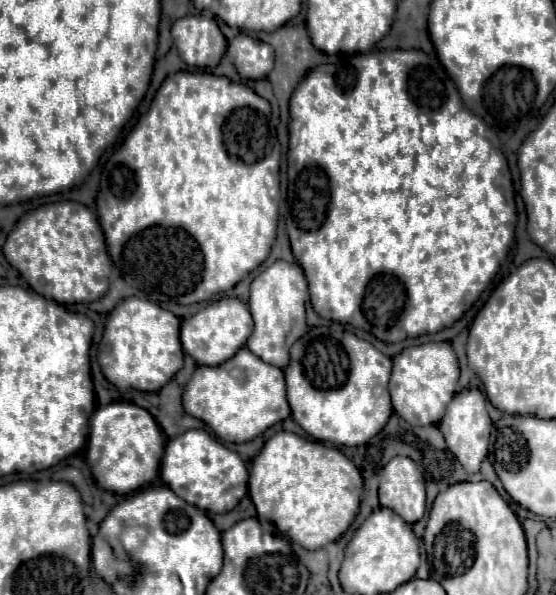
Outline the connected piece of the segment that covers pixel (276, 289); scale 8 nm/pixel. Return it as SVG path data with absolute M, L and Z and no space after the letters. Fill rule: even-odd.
M277 260L263 270L253 282L249 292L249 310L255 322L253 334L247 340L247 348L265 360L267 364L285 368L289 362L289 346L297 340L297 334L305 328L305 300L309 298L307 280L299 264ZM299 328L299 330L297 330Z

